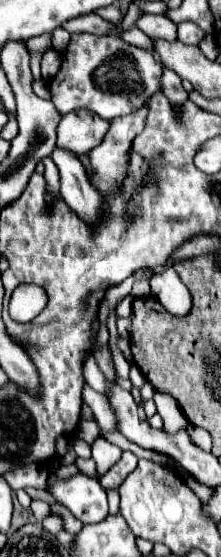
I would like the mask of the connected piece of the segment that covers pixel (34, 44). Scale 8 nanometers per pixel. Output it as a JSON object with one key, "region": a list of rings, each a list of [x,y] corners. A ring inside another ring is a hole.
{"region":[[[45,33],[45,35],[39,35],[39,37],[31,37],[31,39],[27,39],[27,45],[31,49],[31,71],[33,71],[33,77],[41,79],[39,63],[41,63],[41,55],[51,45],[51,35]]]}

